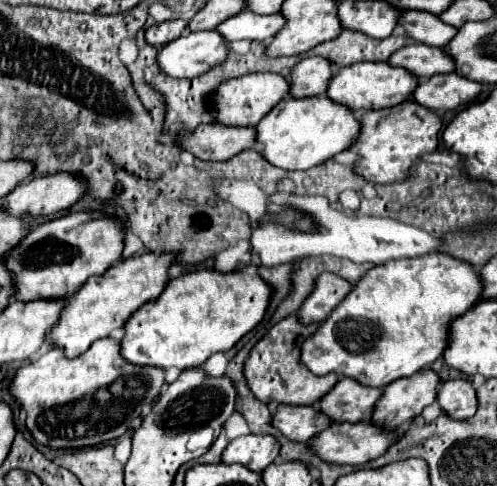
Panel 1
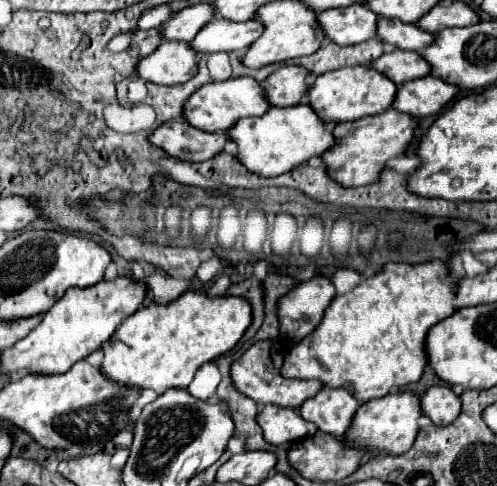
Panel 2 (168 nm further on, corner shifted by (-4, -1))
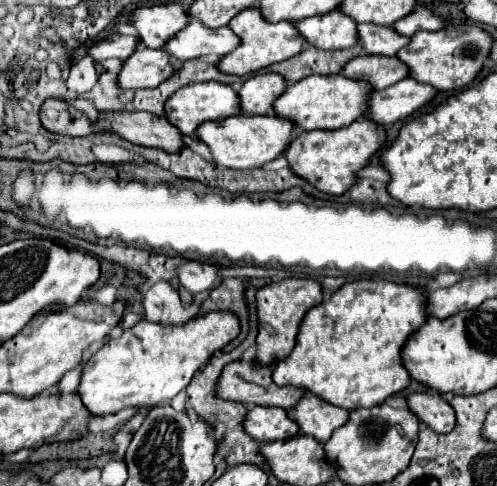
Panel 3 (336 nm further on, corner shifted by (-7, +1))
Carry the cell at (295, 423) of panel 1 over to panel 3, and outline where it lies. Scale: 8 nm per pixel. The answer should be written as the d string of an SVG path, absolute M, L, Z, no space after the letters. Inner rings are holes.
M254 406L244 418L244 432L258 442L288 440L288 436L298 434L298 424L294 424L282 408Z

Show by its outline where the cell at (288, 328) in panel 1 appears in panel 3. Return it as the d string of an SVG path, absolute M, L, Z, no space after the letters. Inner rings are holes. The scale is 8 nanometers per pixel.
M236 360L232 364L228 364L222 374L220 380L216 384L216 396L222 400L232 400L232 402L240 402L240 404L258 404L258 406L280 406L284 410L290 410L292 404L296 404L302 396L304 390L300 388L278 388L272 382L272 368L270 366L256 366L252 364L252 360Z

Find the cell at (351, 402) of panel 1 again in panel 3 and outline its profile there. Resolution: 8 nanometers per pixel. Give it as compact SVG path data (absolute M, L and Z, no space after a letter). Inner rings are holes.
M304 394L300 402L288 410L288 416L298 424L300 434L308 434L318 442L328 440L332 432L348 420L348 412L344 412L344 408L324 404L324 400L312 394Z

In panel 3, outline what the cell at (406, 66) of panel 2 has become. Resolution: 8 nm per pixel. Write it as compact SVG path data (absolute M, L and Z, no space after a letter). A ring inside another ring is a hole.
M356 56L344 66L342 76L364 80L372 90L380 90L406 78L408 68L394 56Z

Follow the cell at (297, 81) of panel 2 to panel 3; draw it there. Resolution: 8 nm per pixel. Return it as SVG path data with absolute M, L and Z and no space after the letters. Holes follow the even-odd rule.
M256 74L238 90L242 114L272 114L272 102L284 92L286 80L278 74Z

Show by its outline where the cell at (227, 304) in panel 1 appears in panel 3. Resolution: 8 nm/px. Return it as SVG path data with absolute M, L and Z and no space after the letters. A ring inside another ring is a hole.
M210 312L208 316L194 318L176 328L140 320L134 328L120 332L116 338L108 338L82 366L82 378L76 392L94 416L116 414L124 408L154 408L168 404L190 384L194 372L198 372L212 354L222 350L238 334L240 324L232 312Z

